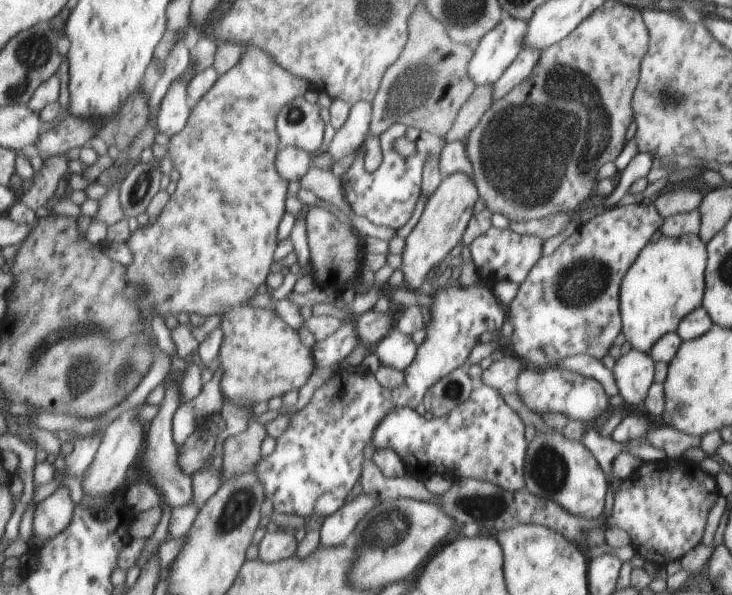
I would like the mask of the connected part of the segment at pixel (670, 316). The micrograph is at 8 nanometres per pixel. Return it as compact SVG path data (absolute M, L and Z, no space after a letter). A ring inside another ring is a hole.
M683 234L678 238L660 236L642 250L639 260L634 261L635 268L631 268L627 280L623 280L623 336L631 349L648 354L661 336L677 332L681 321L701 305L707 254L705 244L695 234Z

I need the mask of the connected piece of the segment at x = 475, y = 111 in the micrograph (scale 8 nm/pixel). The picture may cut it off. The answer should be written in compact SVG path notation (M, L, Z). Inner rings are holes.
M493 84L487 86L477 86L473 89L467 100L459 108L451 127L446 132L444 140L446 142L461 141L469 131L479 122L487 108L493 102L491 96Z

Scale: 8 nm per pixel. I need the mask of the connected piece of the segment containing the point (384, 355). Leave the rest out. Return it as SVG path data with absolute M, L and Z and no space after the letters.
M393 330L375 346L374 354L380 365L403 372L414 361L418 347L411 342L409 335Z

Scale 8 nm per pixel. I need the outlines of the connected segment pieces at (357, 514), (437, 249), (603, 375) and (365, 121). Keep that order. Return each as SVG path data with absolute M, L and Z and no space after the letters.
M361 494L349 500L334 515L324 518L319 530L319 545L330 548L349 542L357 522L377 504L374 494Z
M459 172L443 178L434 194L429 196L423 208L423 214L417 216L408 231L403 232L405 246L401 252L401 266L403 284L409 290L419 289L423 282L429 278L429 274L444 262L449 250L463 240L463 230L467 226L467 220L471 216L471 208L477 200L478 192L475 192L473 181Z
M572 355L560 361L556 366L578 373L583 377L593 377L595 381L599 381L605 388L607 396L612 397L618 394L612 370L607 370L602 362L595 357L590 355Z
M361 100L349 107L347 118L339 130L334 131L333 138L327 144L325 153L331 157L331 165L341 158L351 156L353 150L364 142L371 116L372 104Z

